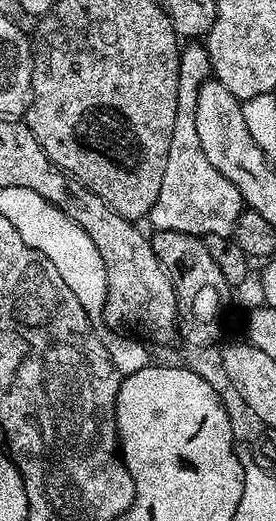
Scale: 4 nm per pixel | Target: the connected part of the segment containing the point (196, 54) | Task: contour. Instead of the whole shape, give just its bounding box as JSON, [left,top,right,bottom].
[147,41,246,235]

